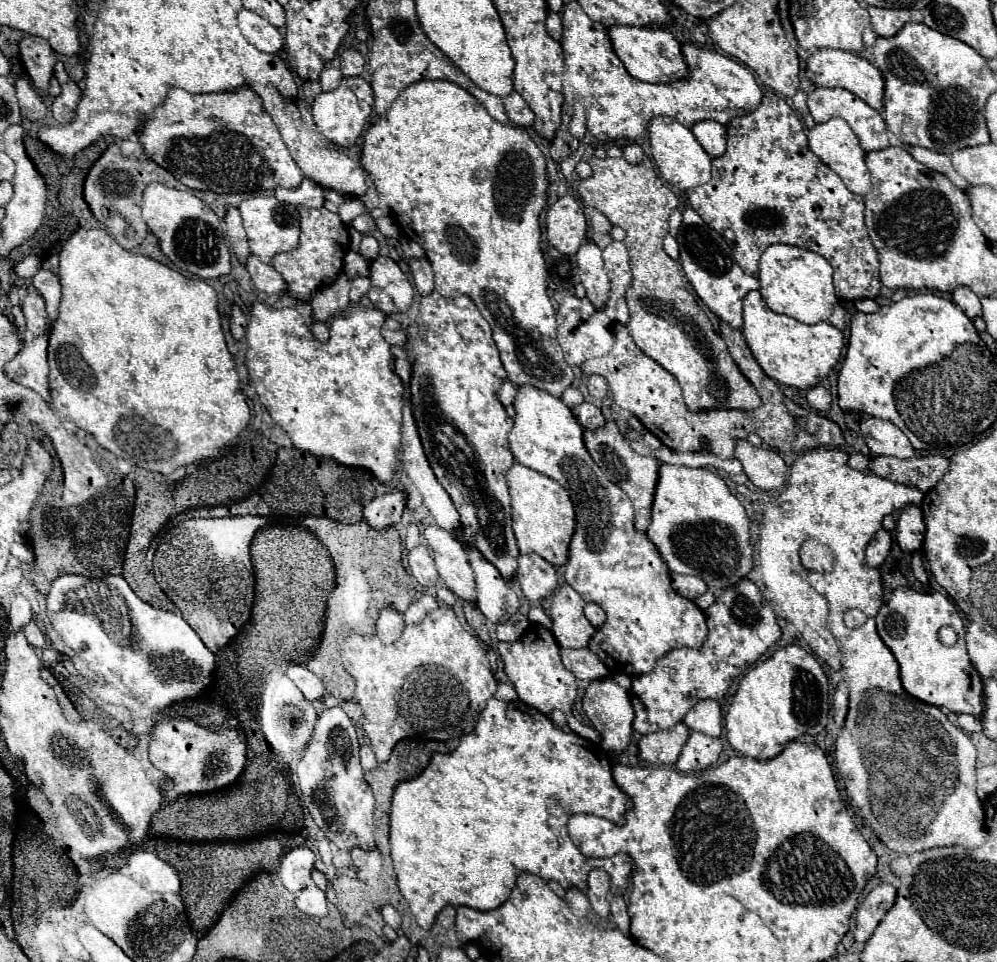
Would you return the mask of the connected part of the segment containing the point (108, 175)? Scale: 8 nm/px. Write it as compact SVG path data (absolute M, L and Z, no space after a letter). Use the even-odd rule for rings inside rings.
M111 142L103 156L93 164L87 180L85 180L85 200L89 202L93 214L99 222L105 224L105 228L111 232L111 236L127 250L133 250L139 246L147 236L147 224L141 216L141 202L143 202L143 190L151 182L161 184L177 184L175 176L161 168L155 160L149 160L149 156L141 160L129 160L121 154L119 146Z

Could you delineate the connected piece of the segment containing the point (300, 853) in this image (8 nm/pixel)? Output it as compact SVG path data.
M293 848L281 858L281 866L277 876L289 892L299 892L309 884L311 868L315 862L315 854L309 848Z

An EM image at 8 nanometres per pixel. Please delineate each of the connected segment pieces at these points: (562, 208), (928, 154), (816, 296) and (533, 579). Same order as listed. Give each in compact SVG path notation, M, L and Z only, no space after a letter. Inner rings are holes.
M561 196L545 216L547 240L563 254L575 254L587 240L587 216L575 196Z
M903 144L903 148L905 148L917 162L921 162L923 166L927 166L929 170L943 172L955 186L967 188L967 182L953 170L949 156L939 154L939 152L933 152L933 150L929 150L929 148L921 148L921 146L917 146L917 144Z
M771 244L759 260L759 282L761 296L767 306L777 314L787 314L805 324L827 320L837 296L833 290L833 268L831 264L813 250L797 248L789 244Z
M535 552L519 556L519 582L523 594L537 602L549 598L557 588L557 570L551 562Z

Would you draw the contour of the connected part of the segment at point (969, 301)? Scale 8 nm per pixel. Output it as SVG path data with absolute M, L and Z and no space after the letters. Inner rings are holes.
M957 286L957 288L953 290L953 302L955 302L969 318L981 316L979 298L973 294L971 288L967 288L967 286Z

